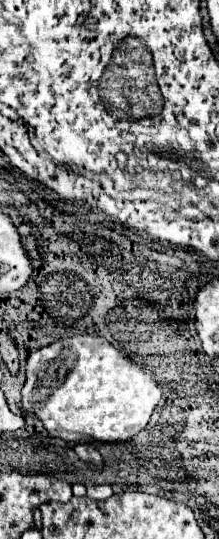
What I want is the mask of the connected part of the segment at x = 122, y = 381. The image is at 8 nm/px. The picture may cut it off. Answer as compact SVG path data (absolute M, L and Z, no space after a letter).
M72 336L52 342L44 348L30 352L26 362L26 384L22 388L22 406L26 412L36 414L46 430L66 442L122 442L134 438L146 428L152 410L162 398L162 388L156 378L142 372L126 354L118 352L106 338L98 336Z

